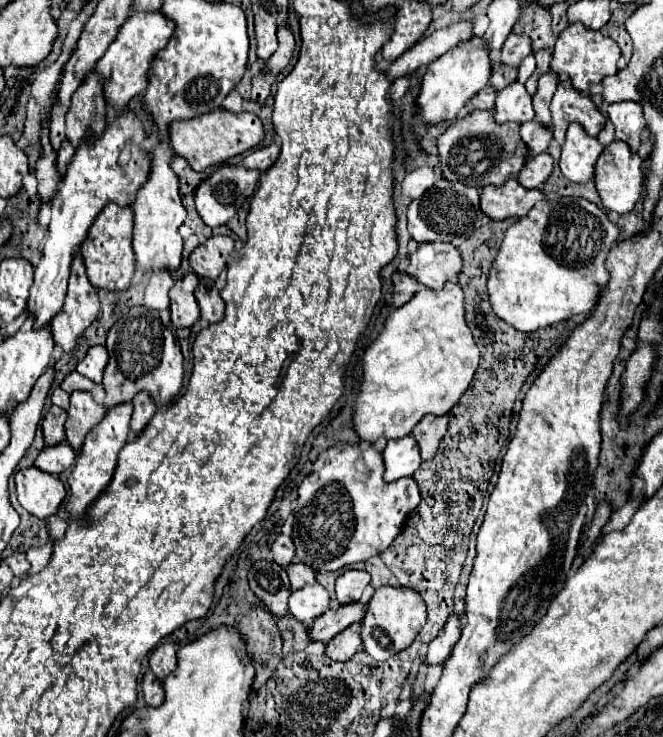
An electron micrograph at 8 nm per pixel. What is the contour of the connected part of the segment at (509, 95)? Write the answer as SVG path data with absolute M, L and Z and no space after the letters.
M512 82L506 86L506 90L498 92L496 96L496 108L494 118L502 122L530 122L534 120L534 108L532 108L532 96L526 92L526 86L520 82Z

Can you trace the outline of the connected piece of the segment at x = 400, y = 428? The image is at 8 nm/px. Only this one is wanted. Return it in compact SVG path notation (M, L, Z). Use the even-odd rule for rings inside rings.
M446 282L446 286L442 290L432 290L432 288L426 288L426 286L420 286L420 290L414 294L414 298L410 302L406 302L404 306L396 308L388 320L386 320L386 328L380 332L380 336L374 340L374 344L370 344L370 348L364 352L364 382L362 382L362 392L356 400L356 406L354 406L354 428L358 432L358 436L366 442L376 442L380 436L384 438L402 438L402 436L408 436L412 432L412 428L426 416L426 414L436 414L436 416L442 416L444 412L448 412L452 406L456 406L462 398L462 394L468 390L474 374L476 374L476 368L478 368L478 362L480 362L480 350L476 346L476 340L472 336L472 330L466 326L466 318L464 318L464 290L458 282Z

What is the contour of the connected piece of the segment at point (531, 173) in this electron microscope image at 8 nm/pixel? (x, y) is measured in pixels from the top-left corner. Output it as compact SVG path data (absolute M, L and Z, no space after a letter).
M548 152L538 154L530 158L518 172L518 182L526 188L540 188L550 178L552 168L554 168L554 158Z

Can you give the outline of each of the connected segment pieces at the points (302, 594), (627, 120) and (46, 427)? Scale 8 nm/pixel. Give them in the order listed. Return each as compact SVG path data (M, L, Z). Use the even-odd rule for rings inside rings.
M304 586L302 590L294 590L290 596L290 614L302 624L312 624L318 616L330 610L330 594L324 586Z
M616 102L608 106L608 118L616 128L616 138L624 140L630 150L638 152L640 134L646 128L642 106L638 102Z
M52 406L50 412L46 414L44 422L42 422L42 430L44 430L44 440L48 446L58 446L62 444L64 438L64 422L66 422L66 410Z

